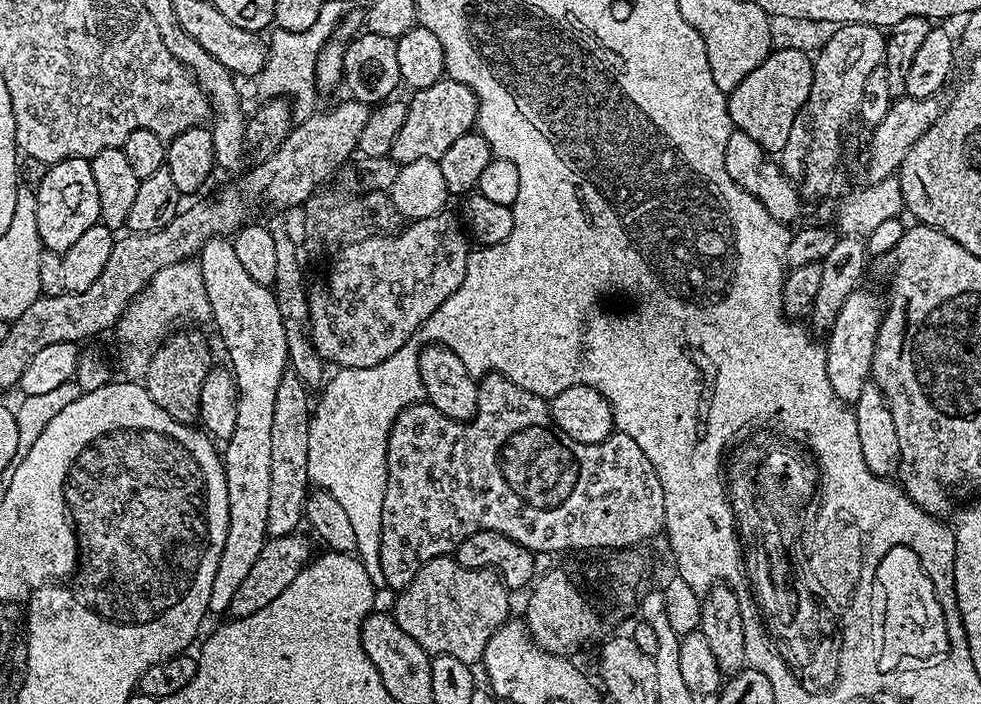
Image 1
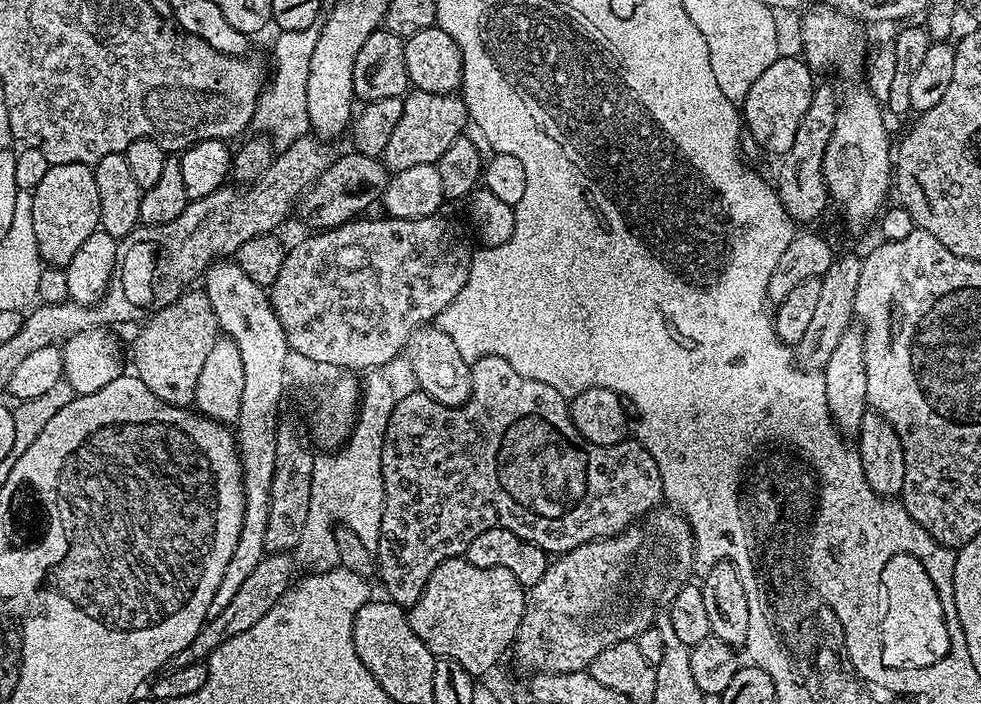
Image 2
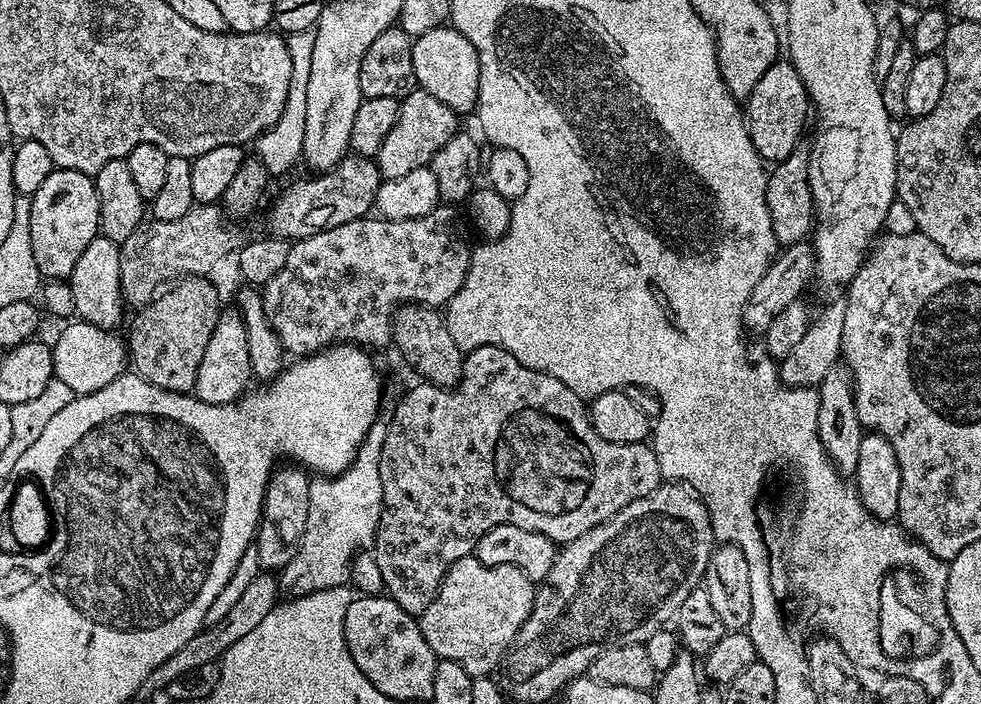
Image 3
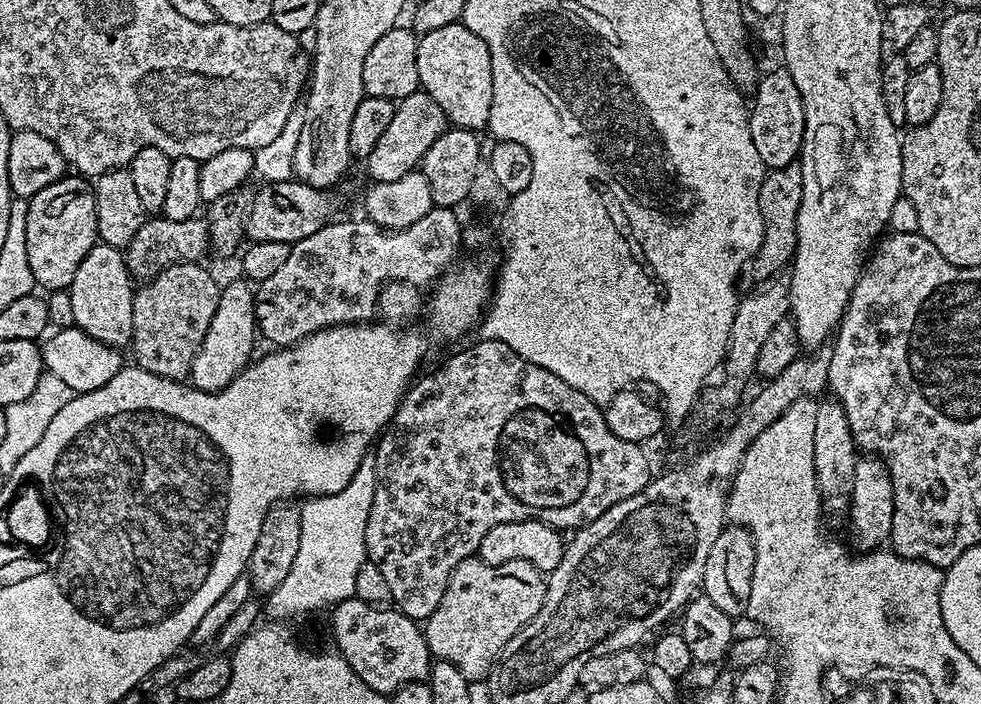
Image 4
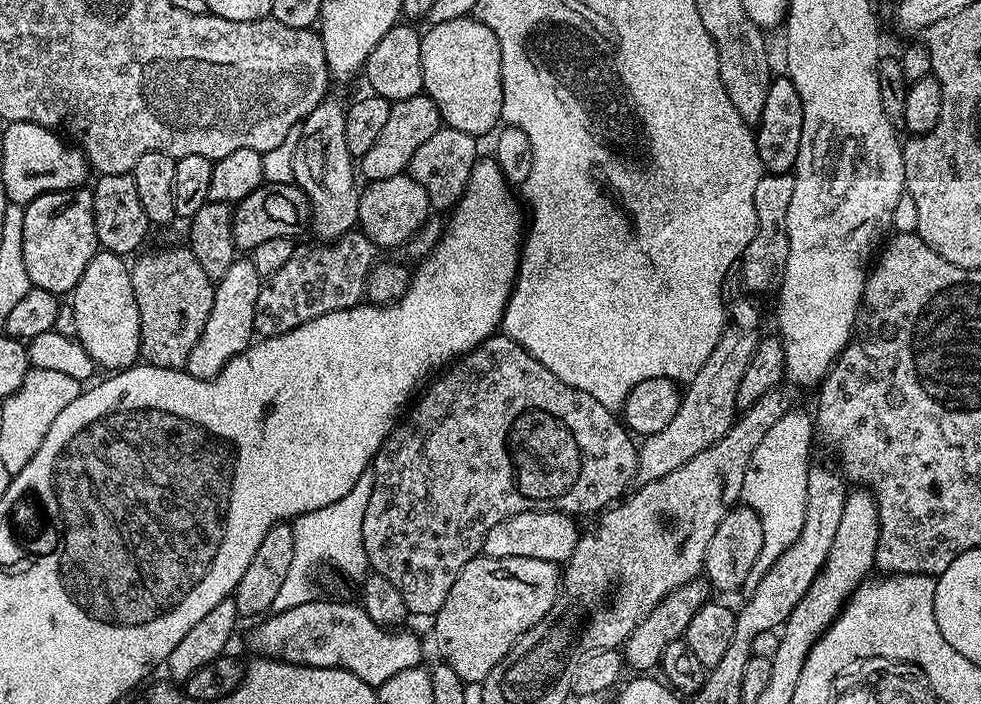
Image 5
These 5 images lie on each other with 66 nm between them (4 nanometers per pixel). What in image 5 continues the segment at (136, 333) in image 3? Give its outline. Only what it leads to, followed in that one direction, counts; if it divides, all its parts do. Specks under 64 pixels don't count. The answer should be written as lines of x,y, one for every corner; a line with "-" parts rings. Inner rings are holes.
187,246
147,252
137,255
136,264
134,260
131,265
134,302
138,302
140,319
140,355
159,368
183,369
210,318
216,285
198,266
198,258

